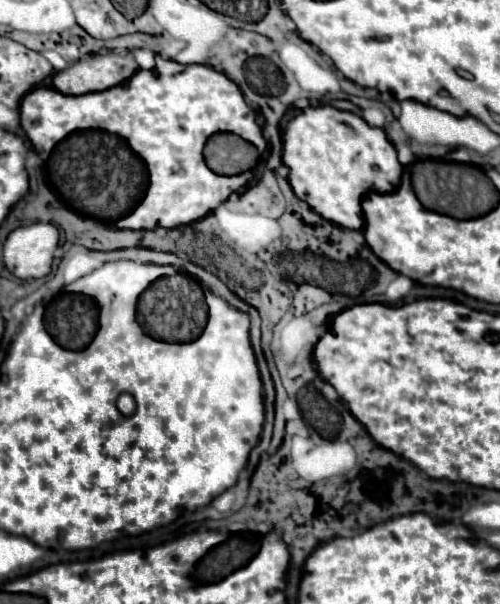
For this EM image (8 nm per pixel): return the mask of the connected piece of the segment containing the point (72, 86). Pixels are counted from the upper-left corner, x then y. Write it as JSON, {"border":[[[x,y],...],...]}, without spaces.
{"border":[[[93,55],[73,63],[69,69],[53,75],[53,87],[65,95],[85,95],[105,91],[127,81],[139,69],[135,57],[127,55]]]}

